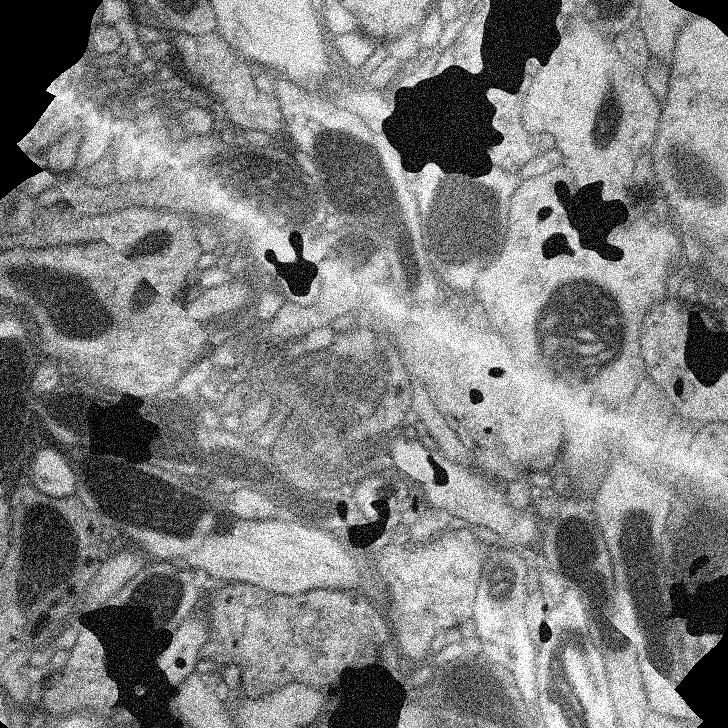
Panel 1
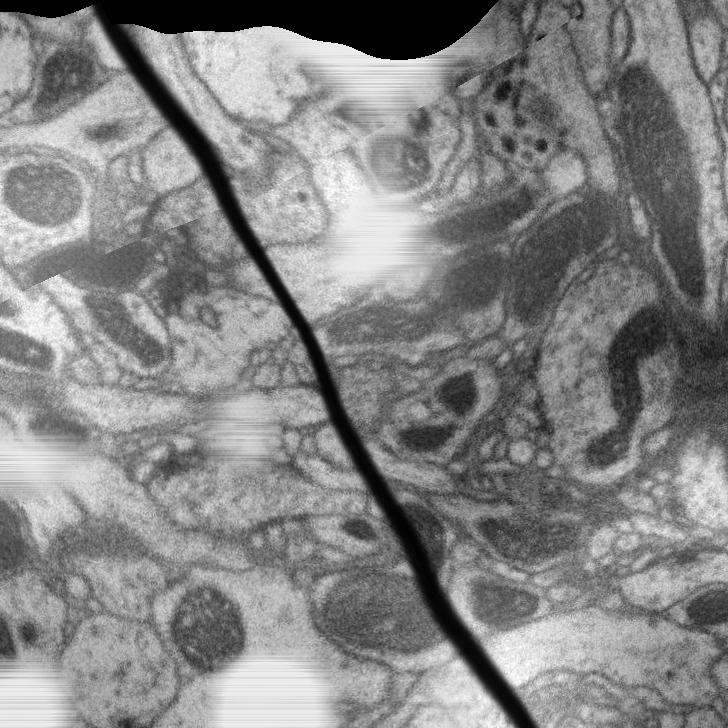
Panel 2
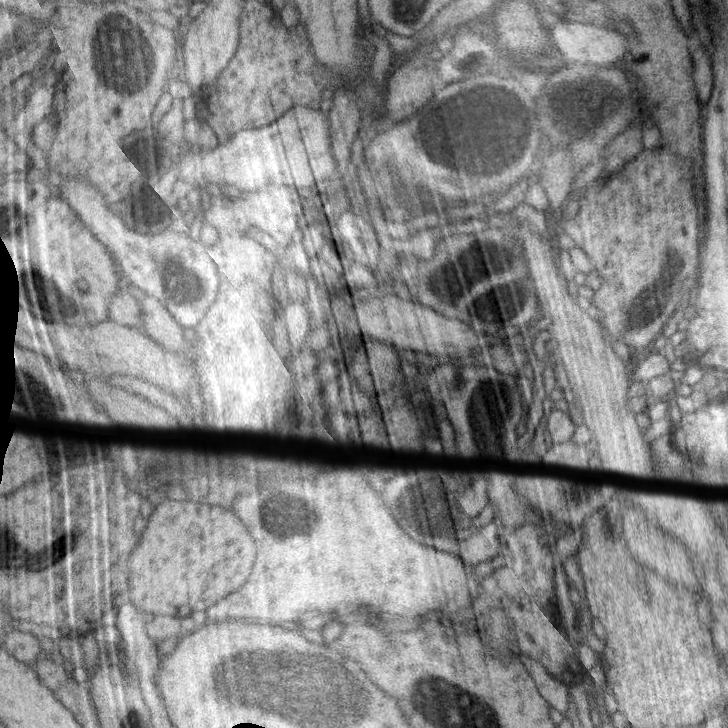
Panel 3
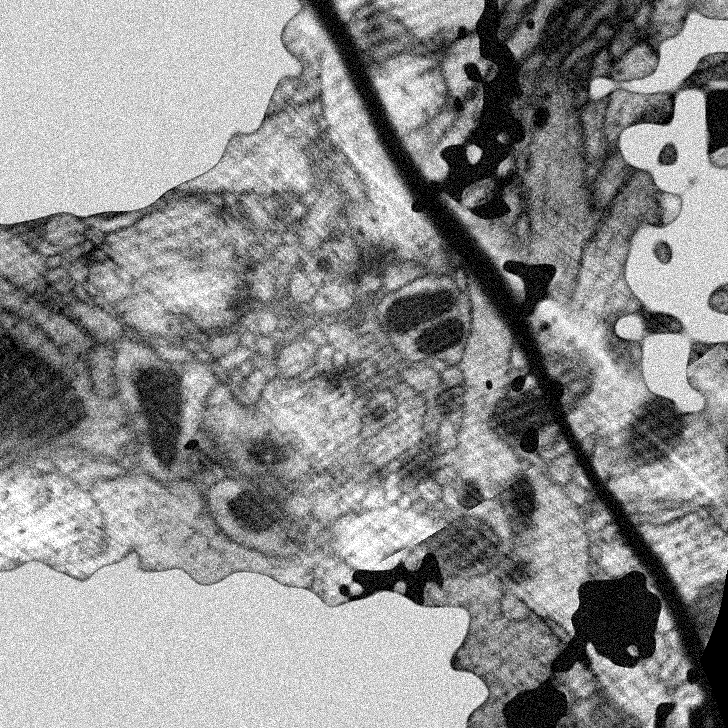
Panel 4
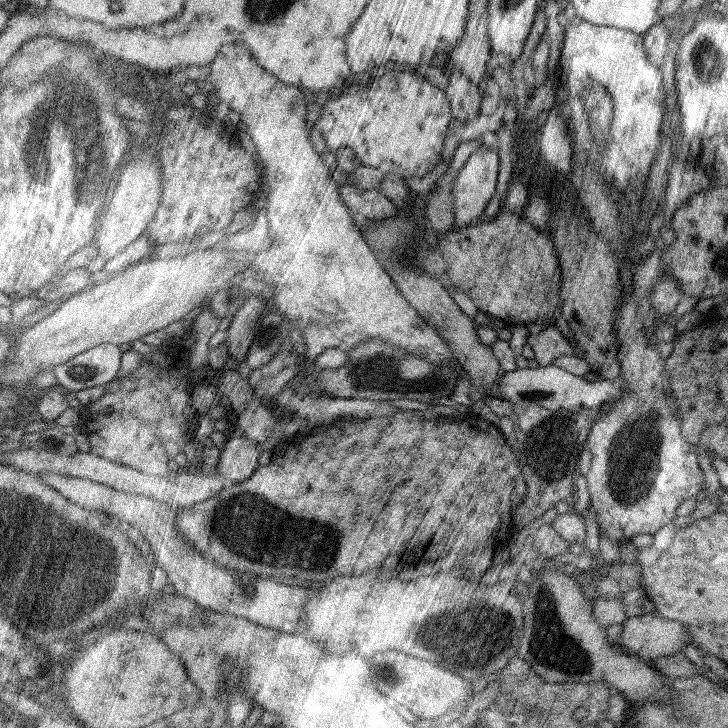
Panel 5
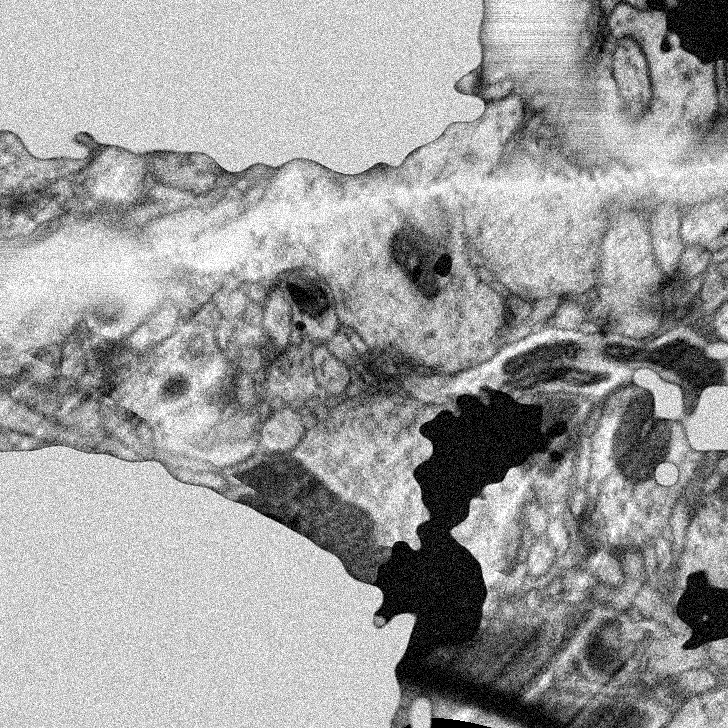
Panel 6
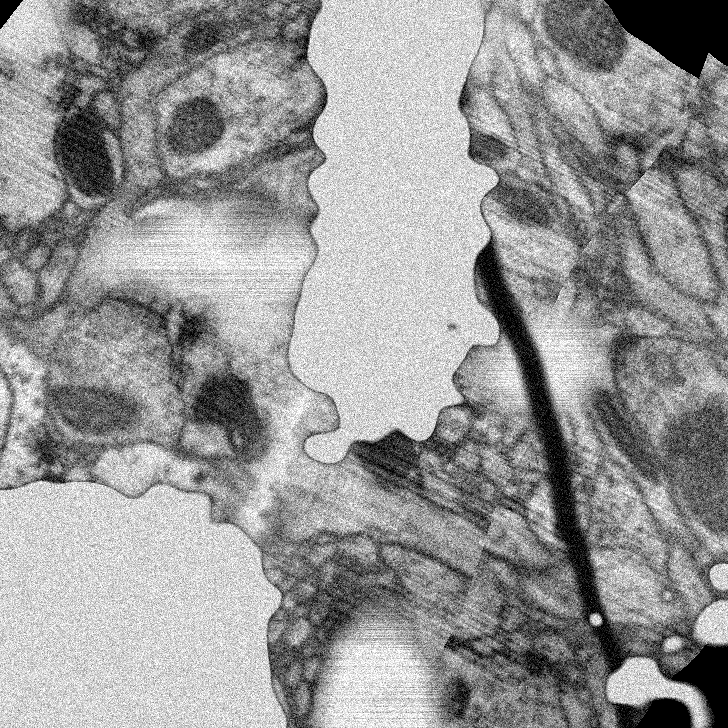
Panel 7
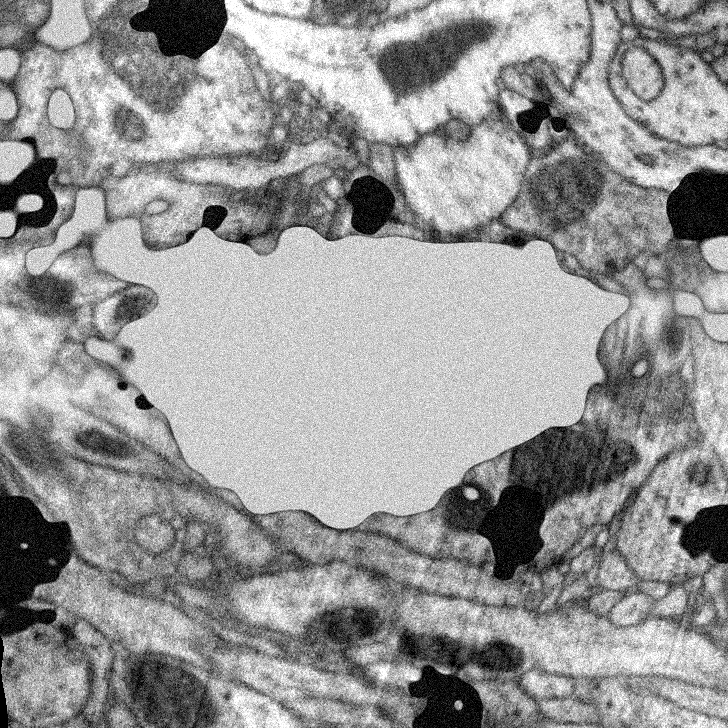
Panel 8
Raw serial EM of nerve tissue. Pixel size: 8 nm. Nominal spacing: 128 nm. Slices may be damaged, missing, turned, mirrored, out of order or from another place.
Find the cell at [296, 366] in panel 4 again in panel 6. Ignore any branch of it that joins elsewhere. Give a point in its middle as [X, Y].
[284, 431]

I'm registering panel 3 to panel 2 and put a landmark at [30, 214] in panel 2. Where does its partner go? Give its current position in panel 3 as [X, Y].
[110, 85]

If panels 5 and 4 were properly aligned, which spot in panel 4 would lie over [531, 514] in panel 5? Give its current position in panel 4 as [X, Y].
[468, 472]

